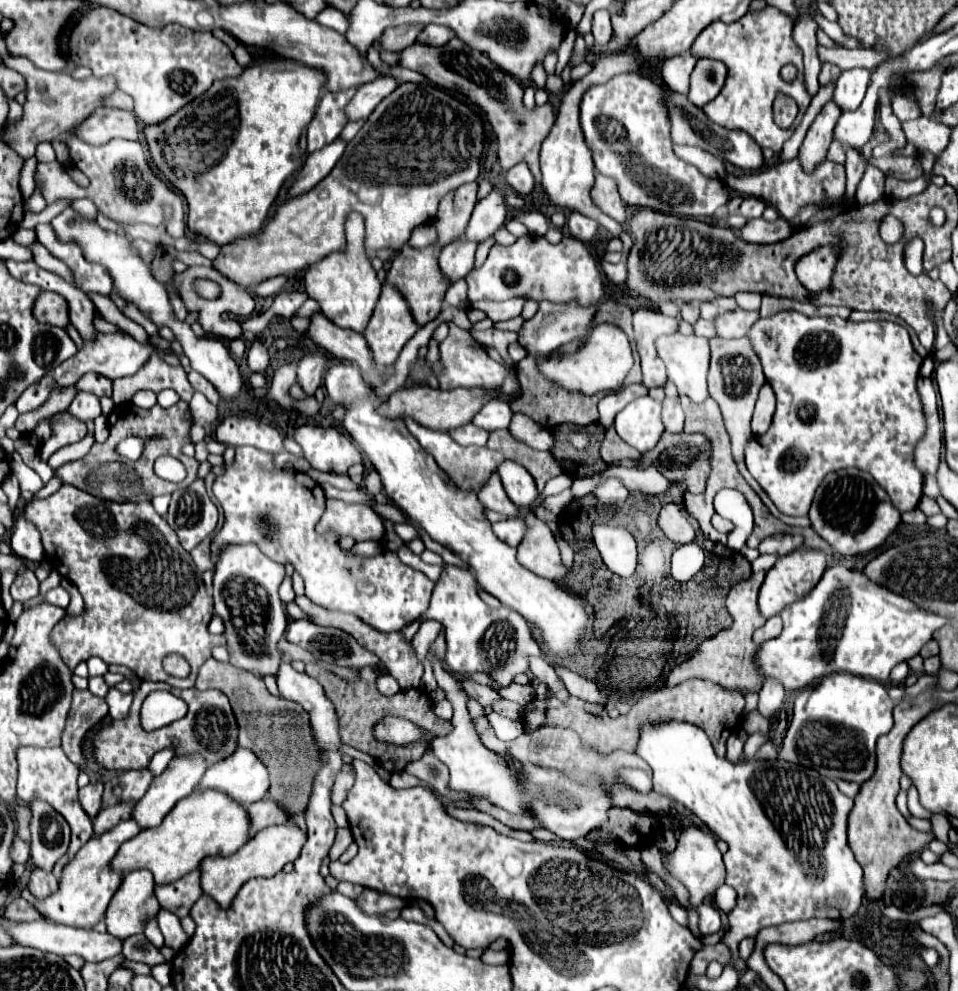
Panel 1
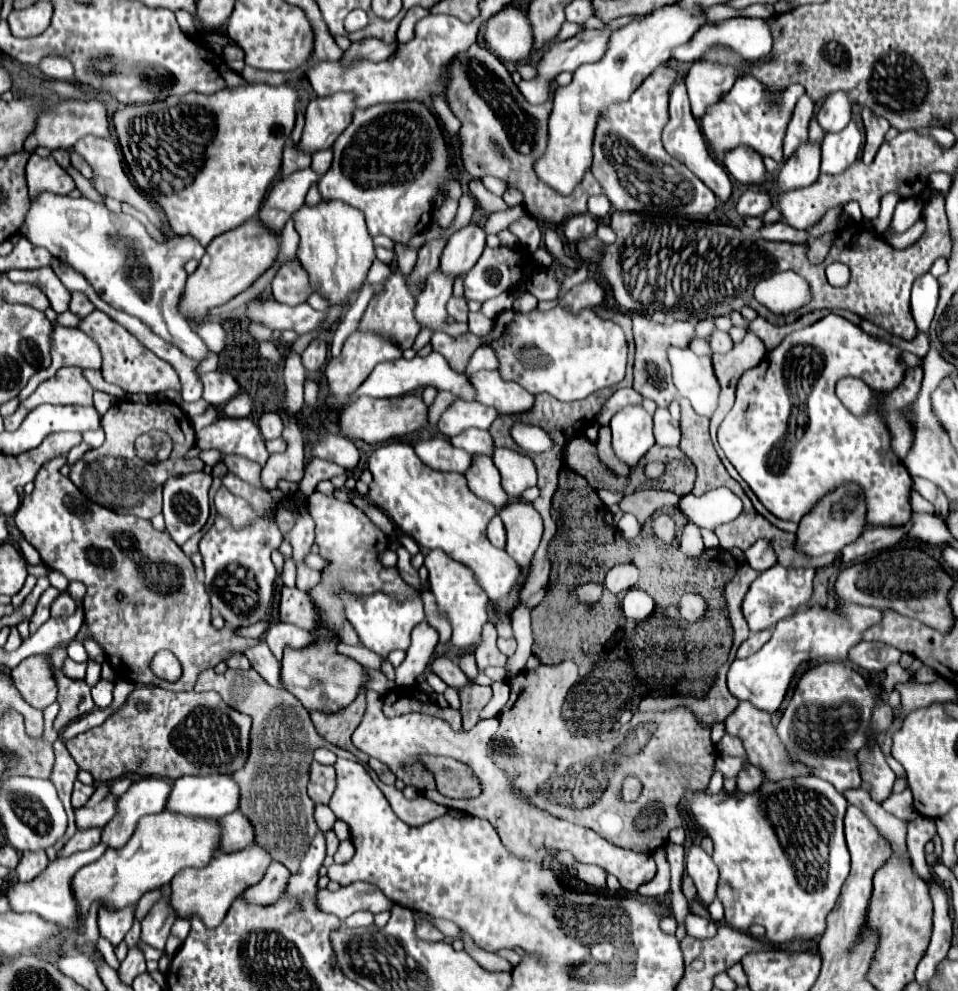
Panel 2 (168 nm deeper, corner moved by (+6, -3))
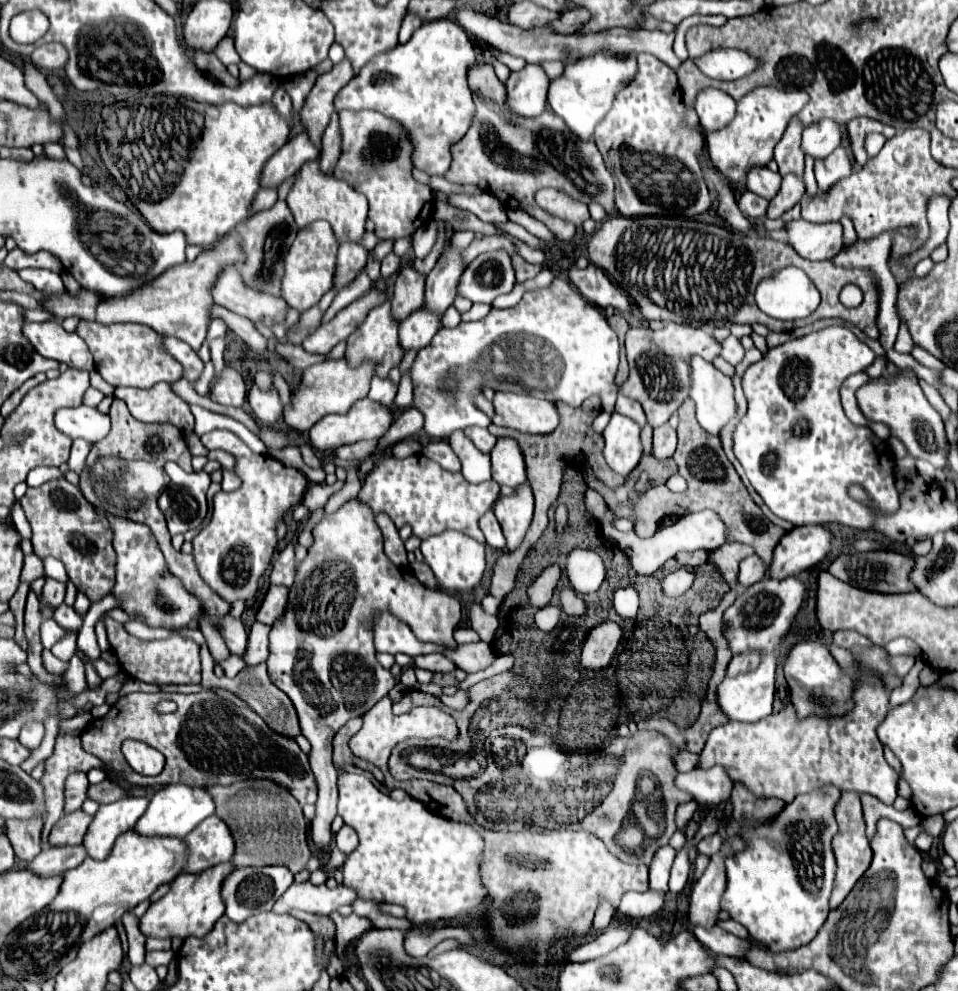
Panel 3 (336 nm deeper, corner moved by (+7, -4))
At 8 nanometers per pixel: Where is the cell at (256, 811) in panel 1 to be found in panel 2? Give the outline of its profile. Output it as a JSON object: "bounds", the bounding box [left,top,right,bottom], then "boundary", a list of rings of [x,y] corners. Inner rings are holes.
{"bounds":[219,811,255,853],"boundary":[[[239,811],[227,813],[225,817],[221,817],[219,825],[221,825],[221,841],[219,841],[221,853],[235,853],[253,843],[255,837],[253,827],[243,813]]]}

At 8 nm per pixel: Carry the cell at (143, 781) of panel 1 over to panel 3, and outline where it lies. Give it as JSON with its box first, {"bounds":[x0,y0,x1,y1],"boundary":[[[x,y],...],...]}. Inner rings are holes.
{"bounds":[50,810,94,846],"boundary":[[[76,810],[76,812],[64,814],[58,820],[58,824],[52,828],[50,844],[54,844],[54,846],[70,846],[70,844],[82,842],[92,818],[94,816],[86,814],[84,810]]]}

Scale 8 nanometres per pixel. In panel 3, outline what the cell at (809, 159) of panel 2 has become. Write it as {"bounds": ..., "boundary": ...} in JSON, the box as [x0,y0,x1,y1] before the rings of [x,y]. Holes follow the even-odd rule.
{"bounds":[768,174,806,218],"boundary":[[[788,174],[782,178],[782,186],[778,190],[778,194],[770,200],[768,206],[768,218],[780,218],[782,212],[790,210],[794,204],[798,204],[802,200],[802,196],[806,194],[806,184],[804,178]]]}

